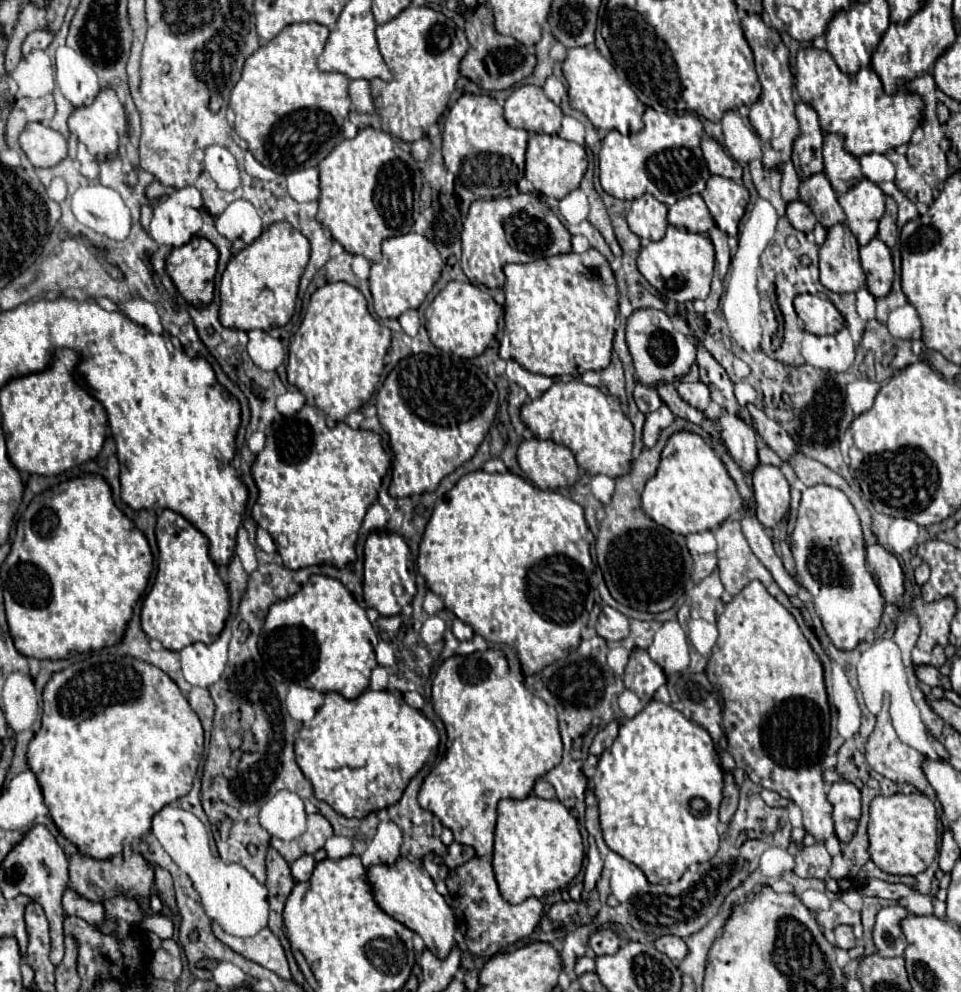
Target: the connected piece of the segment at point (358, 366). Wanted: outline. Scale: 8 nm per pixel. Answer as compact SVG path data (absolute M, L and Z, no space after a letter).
M327 282L325 286L317 288L311 294L305 318L291 338L289 344L289 360L287 360L287 372L289 372L289 384L297 386L299 392L305 396L307 404L317 406L321 412L327 414L327 418L341 422L351 414L353 410L361 408L365 402L371 400L379 380L381 372L385 368L385 354L391 344L391 330L383 328L367 310L365 296L347 282Z

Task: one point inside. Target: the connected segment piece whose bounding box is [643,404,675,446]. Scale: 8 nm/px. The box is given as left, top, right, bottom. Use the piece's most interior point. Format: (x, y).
(656, 421)

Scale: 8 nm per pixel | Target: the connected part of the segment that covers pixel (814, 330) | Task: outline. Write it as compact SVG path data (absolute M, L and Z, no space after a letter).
M797 296L795 310L805 324L805 330L815 336L837 334L845 326L845 318L841 316L841 312L829 300L823 300L819 296Z

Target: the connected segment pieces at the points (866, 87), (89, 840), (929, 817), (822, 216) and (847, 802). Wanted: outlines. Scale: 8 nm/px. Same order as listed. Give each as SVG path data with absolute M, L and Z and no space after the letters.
M815 46L799 48L795 66L795 88L799 98L815 108L823 132L835 132L845 138L845 150L853 156L871 152L885 154L891 148L903 146L923 122L923 98L915 92L885 94L883 82L869 66L861 68L857 74L845 74L827 50L819 50Z
M105 656L105 664L95 658L87 658L87 660L81 660L81 662L75 662L67 668L63 668L51 676L51 680L43 688L43 704L45 706L43 706L41 728L29 742L29 752L27 752L29 768L35 772L35 776L39 780L45 804L47 804L49 814L51 814L53 822L57 824L59 832L69 842L73 842L77 848L85 850L91 858L105 860L105 858L113 858L115 854L123 852L125 846L129 846L135 838L139 838L143 832L147 832L151 828L153 814L157 814L163 806L171 804L173 800L185 796L191 790L191 784L197 774L197 766L199 766L199 760L203 754L203 728L201 728L199 716L189 706L189 702L181 694L179 686L157 666L137 660L133 656Z
M921 794L877 796L869 808L869 856L887 874L925 872L937 854L937 814L933 802Z
M823 172L813 174L799 184L799 198L813 210L813 214L825 228L833 226L835 222L845 222L845 214L837 202L837 194Z
M847 780L833 782L827 790L827 800L833 804L835 834L841 842L849 842L855 834L861 816L861 792Z

